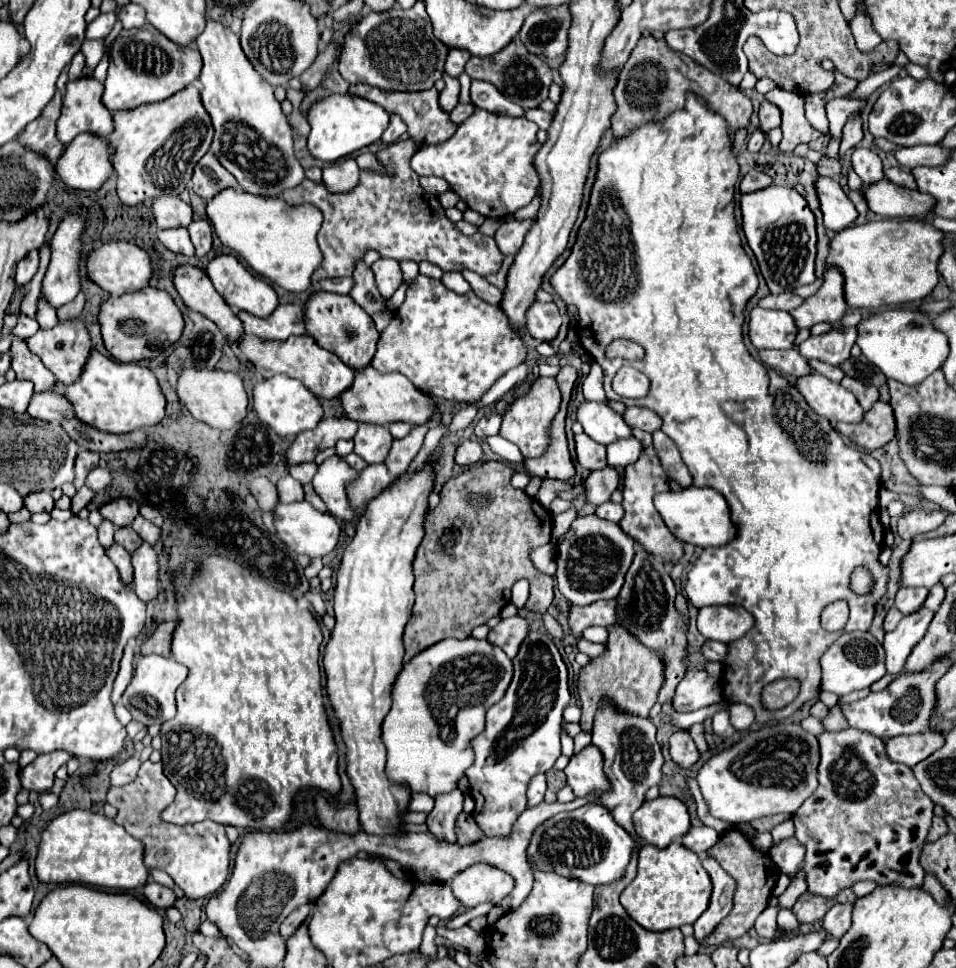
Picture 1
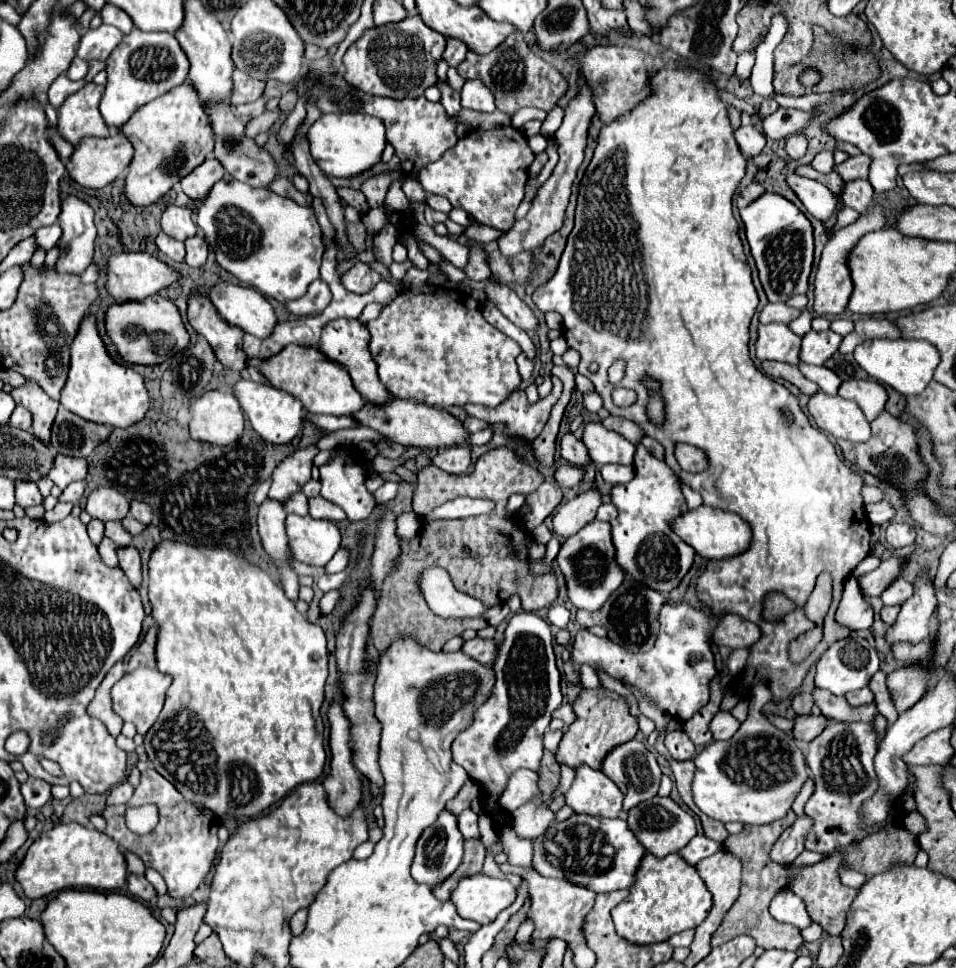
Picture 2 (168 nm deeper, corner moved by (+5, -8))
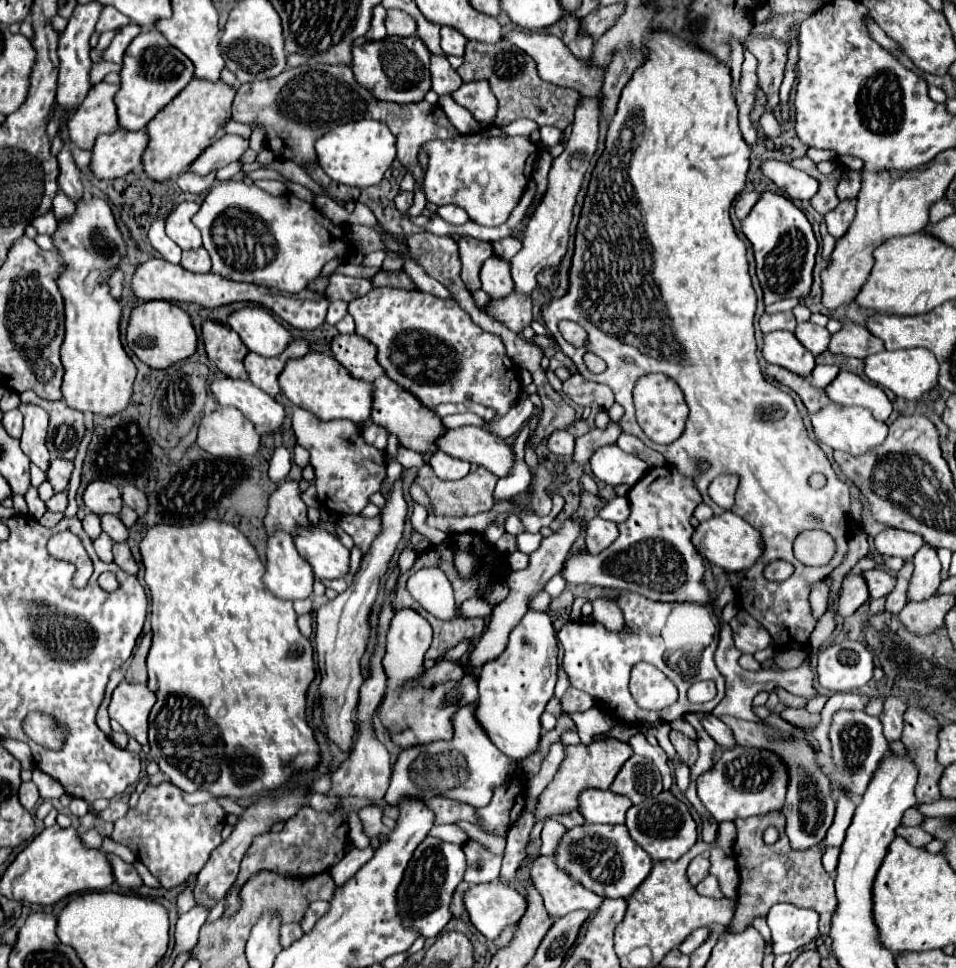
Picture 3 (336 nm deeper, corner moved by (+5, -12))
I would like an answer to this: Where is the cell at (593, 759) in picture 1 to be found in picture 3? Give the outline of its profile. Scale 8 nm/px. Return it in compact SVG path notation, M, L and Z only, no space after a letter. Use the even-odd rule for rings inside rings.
M588 788L578 796L578 810L586 822L602 822L602 824L622 824L624 814L630 808L630 800L626 796L618 796L610 790Z

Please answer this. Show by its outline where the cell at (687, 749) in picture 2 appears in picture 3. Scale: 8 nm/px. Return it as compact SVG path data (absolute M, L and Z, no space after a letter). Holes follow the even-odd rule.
M672 730L672 732L670 732L670 742L674 744L676 754L682 758L684 764L692 766L692 764L696 762L696 758L698 758L698 746L696 746L696 740L684 736L682 732Z

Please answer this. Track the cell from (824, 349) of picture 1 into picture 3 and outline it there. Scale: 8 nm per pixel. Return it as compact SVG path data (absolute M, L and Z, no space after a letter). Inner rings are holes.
M804 322L796 326L796 338L802 342L806 350L810 350L814 356L820 356L828 350L830 344L830 332L822 326L814 326L812 322Z

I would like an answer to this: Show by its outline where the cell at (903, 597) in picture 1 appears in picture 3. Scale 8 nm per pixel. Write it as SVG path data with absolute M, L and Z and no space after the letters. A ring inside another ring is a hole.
M876 566L874 570L862 572L862 576L866 576L866 582L868 582L868 588L870 588L870 598L884 598L896 586L896 576L886 572L880 566Z

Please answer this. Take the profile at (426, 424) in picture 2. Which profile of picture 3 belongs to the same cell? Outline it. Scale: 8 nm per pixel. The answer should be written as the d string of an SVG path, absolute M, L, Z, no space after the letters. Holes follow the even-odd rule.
M446 428L436 440L436 448L452 458L484 466L500 478L506 476L514 464L512 446L508 446L502 438L492 436L486 428Z

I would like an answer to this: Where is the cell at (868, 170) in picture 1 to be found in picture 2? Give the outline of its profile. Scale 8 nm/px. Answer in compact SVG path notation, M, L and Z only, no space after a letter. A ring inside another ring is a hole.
M854 180L844 186L842 204L854 208L858 214L864 214L874 200L874 188L868 180Z

